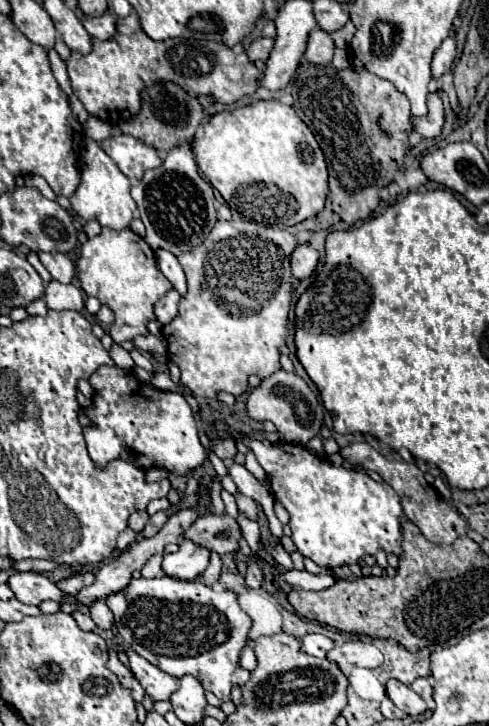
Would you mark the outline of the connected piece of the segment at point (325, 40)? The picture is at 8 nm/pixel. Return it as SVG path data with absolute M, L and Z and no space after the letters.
M320 28L312 30L306 52L304 52L304 60L308 60L310 64L326 66L332 62L332 54L334 54L334 42L332 42L330 34Z

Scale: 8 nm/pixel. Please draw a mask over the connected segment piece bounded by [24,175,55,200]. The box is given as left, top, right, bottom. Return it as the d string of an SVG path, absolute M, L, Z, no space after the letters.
M25 175L24 176L25 184L32 188L38 189L46 198L50 200L55 200L55 193L50 188L46 180L41 176L31 176Z

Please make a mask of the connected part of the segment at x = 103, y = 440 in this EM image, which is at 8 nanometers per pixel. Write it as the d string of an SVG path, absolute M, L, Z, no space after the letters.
M100 366L96 374L90 378L90 386L94 388L92 404L84 408L84 414L92 420L90 426L84 428L84 438L88 446L88 456L94 466L102 470L108 462L120 458L124 462L132 462L138 468L166 468L176 476L186 476L192 470L204 466L208 452L198 440L198 426L192 416L192 410L180 392L164 392L154 388L152 384L140 382L132 370L124 370L118 366Z

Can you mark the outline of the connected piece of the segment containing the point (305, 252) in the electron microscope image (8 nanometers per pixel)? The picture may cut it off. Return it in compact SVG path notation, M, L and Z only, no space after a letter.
M310 244L296 246L296 250L292 252L292 260L290 260L292 276L304 280L314 272L316 264L318 264L318 250L314 250Z

